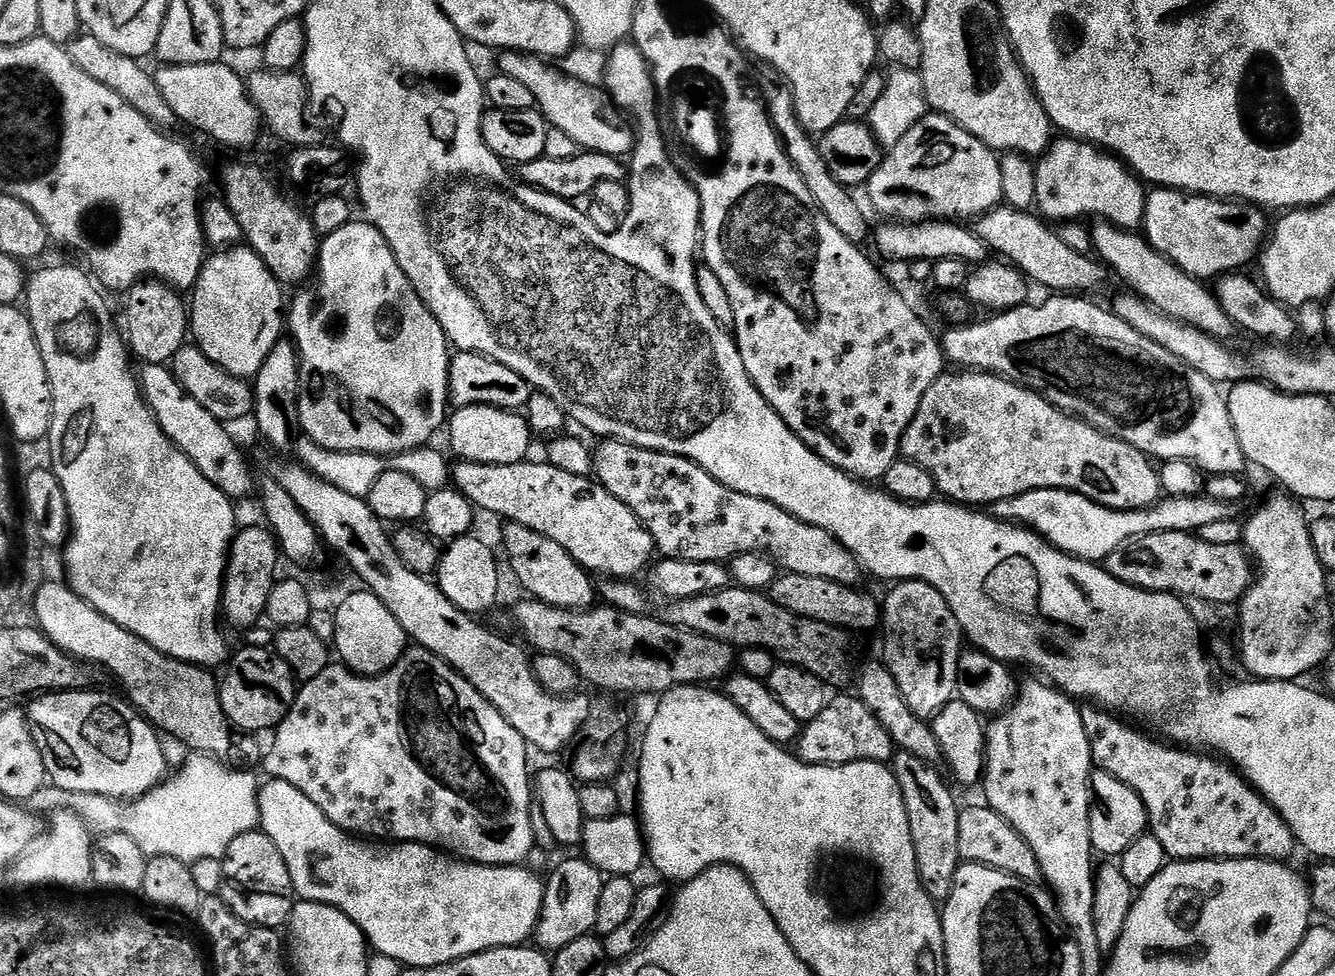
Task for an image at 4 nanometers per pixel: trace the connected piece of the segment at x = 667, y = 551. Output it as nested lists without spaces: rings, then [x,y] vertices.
[[[605,439],[595,445],[593,468],[595,479],[618,502],[622,502],[642,522],[650,534],[655,551],[669,560],[689,560],[698,563],[721,563],[731,561],[732,557],[743,552],[760,552],[783,569],[784,572],[806,574],[810,578],[826,578],[839,584],[859,585],[862,577],[862,565],[856,555],[846,546],[842,546],[826,530],[810,526],[794,518],[782,506],[730,490],[718,482],[702,466],[685,456],[675,456],[665,452],[655,452],[649,448],[639,448],[633,444],[623,444],[620,440]]]

